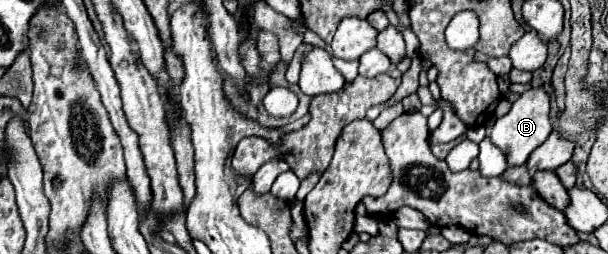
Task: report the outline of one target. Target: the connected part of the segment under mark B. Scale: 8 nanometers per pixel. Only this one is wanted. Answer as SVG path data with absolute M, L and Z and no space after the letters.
M530 88L520 94L520 98L512 104L510 112L496 120L490 130L490 142L496 144L508 156L510 166L526 164L532 150L536 150L552 132L550 124L550 96L544 88Z

